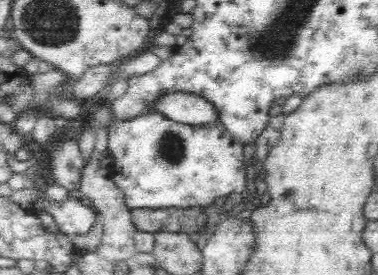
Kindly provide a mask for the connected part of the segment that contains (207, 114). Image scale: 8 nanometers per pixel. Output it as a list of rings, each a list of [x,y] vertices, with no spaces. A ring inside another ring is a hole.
[[[169,92],[155,100],[156,112],[181,124],[203,126],[219,120],[219,111],[203,97],[196,94]]]

